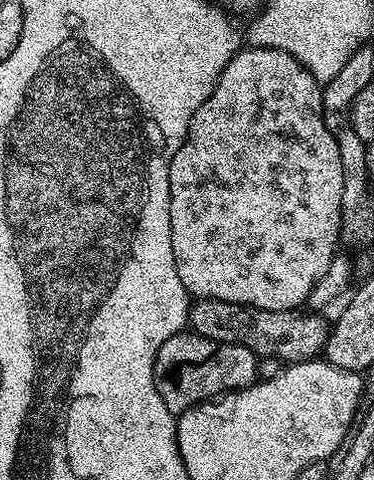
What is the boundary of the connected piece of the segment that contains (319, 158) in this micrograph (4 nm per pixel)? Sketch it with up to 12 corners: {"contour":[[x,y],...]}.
{"contour":[[287,52],[223,68],[169,169],[194,299],[295,310],[345,169]]}

